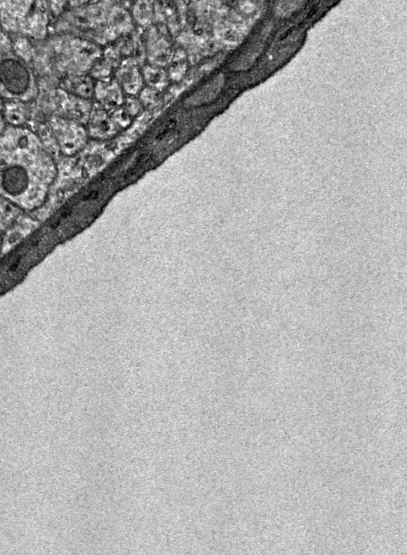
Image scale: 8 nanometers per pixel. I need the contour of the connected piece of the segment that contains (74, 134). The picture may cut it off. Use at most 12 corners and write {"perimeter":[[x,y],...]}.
{"perimeter":[[56,114],[46,118],[62,155],[87,143],[86,125]]}

